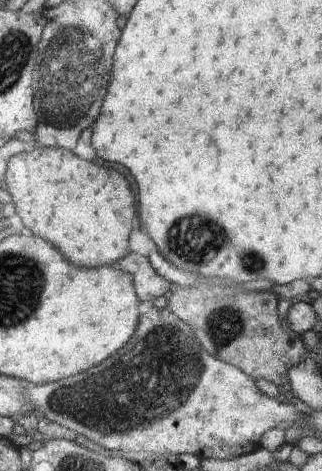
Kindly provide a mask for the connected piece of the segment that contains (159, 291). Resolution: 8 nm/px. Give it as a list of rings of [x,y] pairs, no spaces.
[[[132,252],[117,262],[116,266],[133,277],[133,284],[141,301],[152,302],[158,297],[166,297],[171,291],[172,283],[158,275],[148,257]]]

